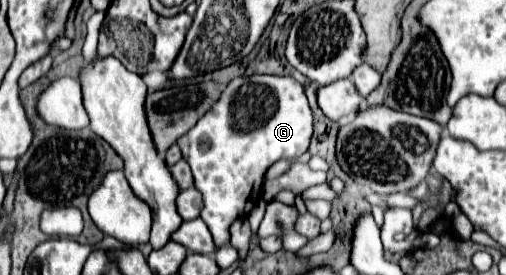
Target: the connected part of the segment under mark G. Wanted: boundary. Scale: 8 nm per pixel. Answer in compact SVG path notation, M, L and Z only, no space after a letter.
M250 75L234 77L214 109L178 139L182 159L190 165L194 187L204 197L200 217L208 225L216 249L230 243L230 225L250 213L260 199L266 169L288 157L308 151L312 137L312 111L304 87L292 77Z

